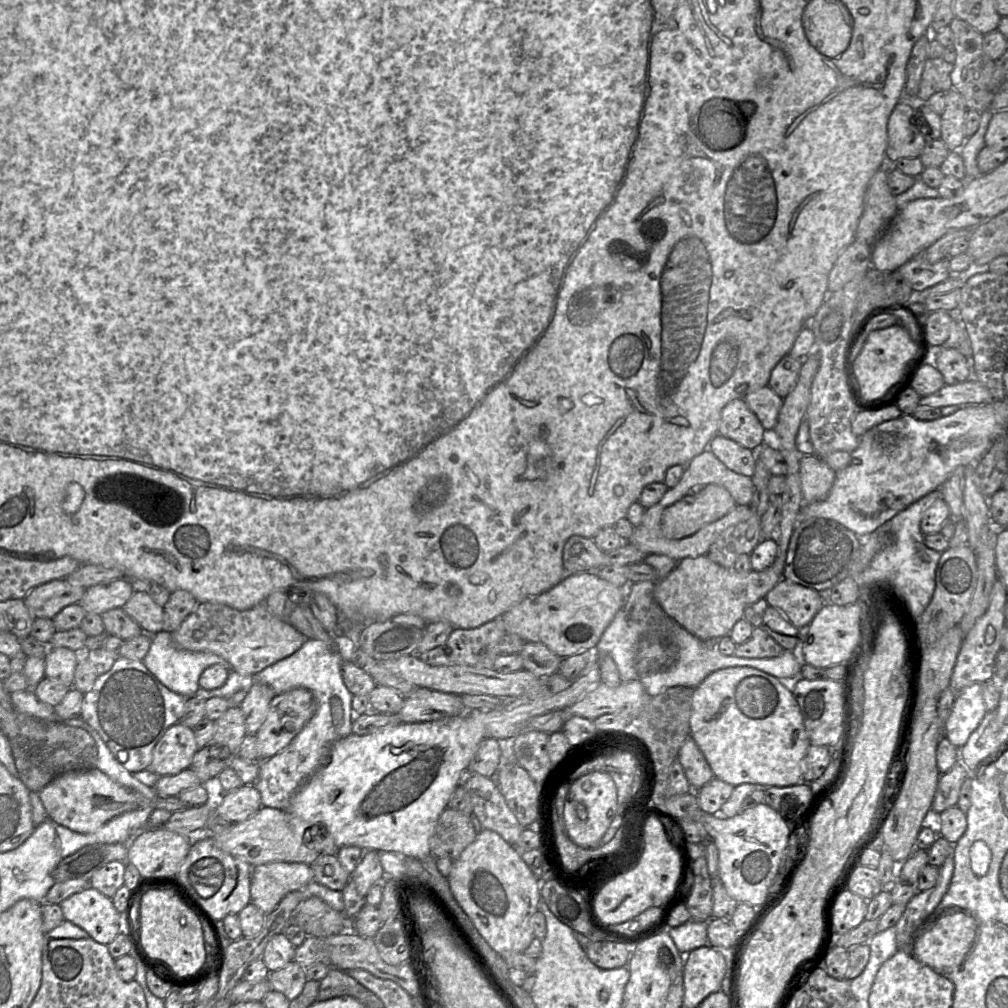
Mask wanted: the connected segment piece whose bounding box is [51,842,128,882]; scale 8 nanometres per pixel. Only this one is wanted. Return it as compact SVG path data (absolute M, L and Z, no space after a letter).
M97 843L87 845L62 859L51 872L55 882L82 879L90 882L92 876L112 861L126 862L128 843Z

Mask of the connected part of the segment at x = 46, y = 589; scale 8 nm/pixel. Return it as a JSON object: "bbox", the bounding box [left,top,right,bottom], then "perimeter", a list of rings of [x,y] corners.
{"bbox":[23,578,85,619],"perimeter":[[[66,578],[56,579],[31,589],[23,601],[32,617],[53,619],[64,607],[78,603],[85,590],[81,586],[71,584]]]}

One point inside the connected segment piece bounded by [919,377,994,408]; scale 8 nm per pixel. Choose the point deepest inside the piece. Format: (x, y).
(970, 392)

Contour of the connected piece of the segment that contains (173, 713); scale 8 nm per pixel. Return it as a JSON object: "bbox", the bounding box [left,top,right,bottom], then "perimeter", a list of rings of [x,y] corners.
{"bbox":[80,657,187,773],"perimeter":[[[118,657],[112,668],[99,675],[92,689],[84,694],[80,718],[98,732],[117,762],[130,773],[149,769],[153,749],[169,727],[178,723],[187,698],[170,691],[142,661]]]}

